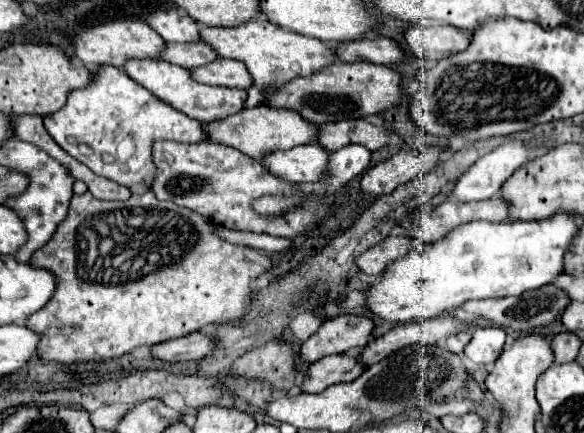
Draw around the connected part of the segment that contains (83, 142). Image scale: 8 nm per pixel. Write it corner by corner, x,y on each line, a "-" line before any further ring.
114,66
100,68
88,88
72,90
64,108
44,116
44,126
56,144
72,158
86,164
98,176
128,188
150,188
154,182
152,146
156,140
194,144
206,138
206,126
202,122
170,108
164,100
156,100
152,92
146,92
146,88

